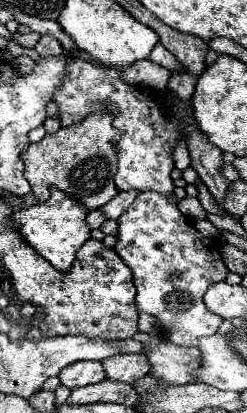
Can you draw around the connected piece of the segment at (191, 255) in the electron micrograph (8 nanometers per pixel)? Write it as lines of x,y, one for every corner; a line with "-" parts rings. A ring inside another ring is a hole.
155,191
139,193
117,223
119,233
113,249
133,271
137,309
159,319
165,339
181,347
199,347
199,339
213,335
223,321
203,303
207,287
227,275
215,241
201,237
177,205
-
173,269
181,273
177,279
171,277

